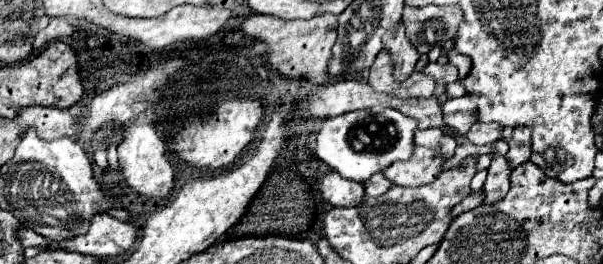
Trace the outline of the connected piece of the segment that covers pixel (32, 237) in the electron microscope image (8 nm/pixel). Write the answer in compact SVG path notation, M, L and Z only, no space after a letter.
M19 228L16 232L18 240L24 248L51 245L52 241L35 233L30 228Z

